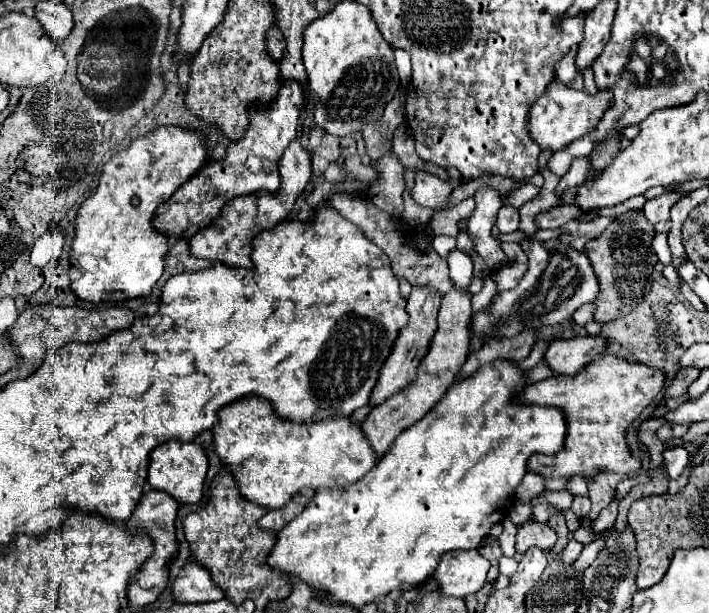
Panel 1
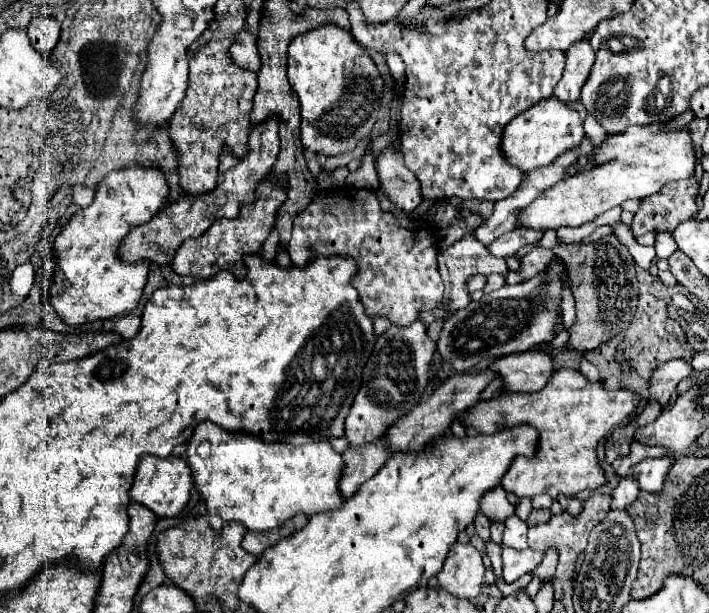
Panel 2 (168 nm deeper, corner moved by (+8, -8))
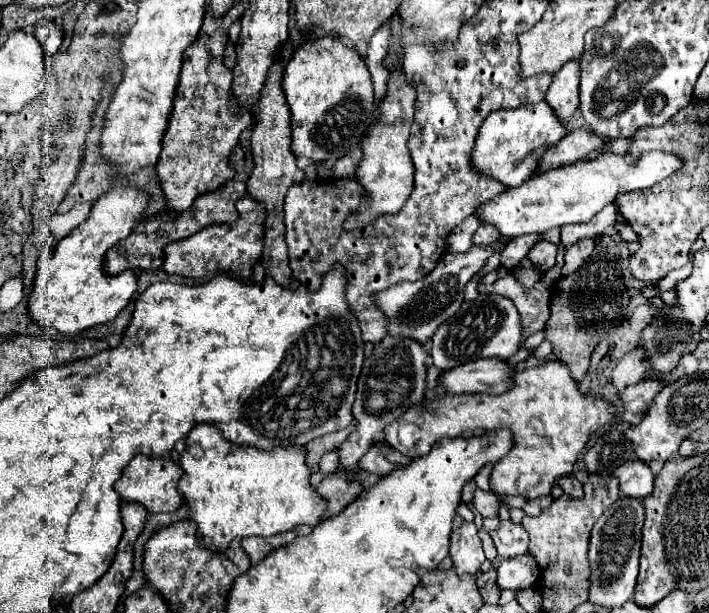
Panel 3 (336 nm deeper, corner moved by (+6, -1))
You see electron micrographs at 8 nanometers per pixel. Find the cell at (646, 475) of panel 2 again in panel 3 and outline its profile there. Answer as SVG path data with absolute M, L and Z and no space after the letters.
M643 460L627 462L613 472L619 478L621 492L631 498L645 498L653 492L653 472Z

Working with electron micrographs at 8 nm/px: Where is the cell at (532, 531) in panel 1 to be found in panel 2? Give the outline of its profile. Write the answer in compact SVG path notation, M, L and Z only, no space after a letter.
M505 547L503 549L503 579L505 583L513 583L525 573L531 573L539 567L543 555L539 551L527 549L527 551L515 551Z

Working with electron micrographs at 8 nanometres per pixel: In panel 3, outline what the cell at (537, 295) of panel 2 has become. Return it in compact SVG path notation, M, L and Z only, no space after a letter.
M497 292L479 294L473 302L463 302L457 314L437 328L437 332L433 334L431 358L433 364L441 370L451 370L459 364L465 364L467 360L479 360L487 356L507 360L519 350L521 340L523 340L523 324L519 320L515 304L511 304L511 300L499 296Z

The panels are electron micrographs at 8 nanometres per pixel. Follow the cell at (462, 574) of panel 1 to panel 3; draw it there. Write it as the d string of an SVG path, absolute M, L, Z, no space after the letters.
M463 522L461 528L451 532L449 558L453 560L453 568L455 572L459 572L459 576L477 574L481 570L481 564L485 562L485 552L475 524Z

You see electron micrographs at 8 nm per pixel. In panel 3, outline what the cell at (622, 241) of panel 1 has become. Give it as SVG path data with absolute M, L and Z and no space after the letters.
M605 234L597 240L589 260L577 272L563 276L555 286L555 294L551 298L551 318L547 322L547 340L553 342L557 358L569 366L571 376L577 382L581 382L587 374L595 346L613 330L617 330L627 316L629 294L621 262L623 258L619 244L609 234Z

